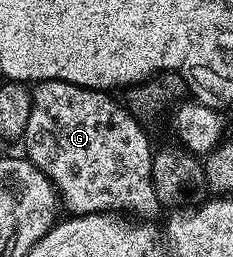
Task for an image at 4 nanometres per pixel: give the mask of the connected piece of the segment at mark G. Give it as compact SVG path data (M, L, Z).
M38 82L31 93L31 117L25 129L23 154L39 172L49 177L60 205L64 209L66 206L73 216L124 212L141 220L152 219L152 214L159 209L151 180L155 150L149 147L149 138L141 131L138 119L104 90L89 90L70 82Z

